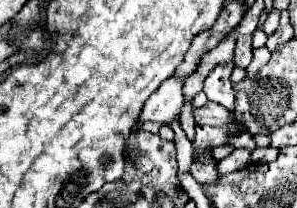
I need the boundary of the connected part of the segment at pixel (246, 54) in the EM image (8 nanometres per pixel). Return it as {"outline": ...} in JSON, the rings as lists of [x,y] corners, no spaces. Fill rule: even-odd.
{"outline":[[[240,36],[234,50],[234,62],[236,66],[247,68],[253,57],[252,36]]]}

